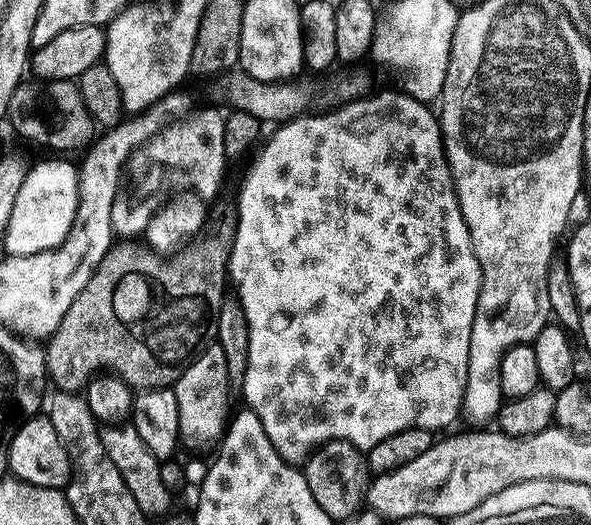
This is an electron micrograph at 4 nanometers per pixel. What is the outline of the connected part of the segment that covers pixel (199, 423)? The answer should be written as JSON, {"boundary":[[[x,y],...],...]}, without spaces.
{"boundary":[[[218,345],[208,346],[207,352],[197,357],[197,361],[193,361],[185,373],[181,373],[173,390],[177,397],[179,437],[184,448],[187,446],[203,451],[206,447],[214,448],[222,440],[233,415],[232,383],[233,380],[227,375],[225,349]]]}

